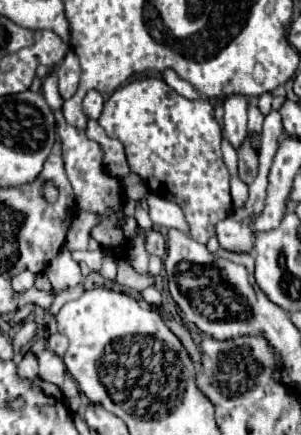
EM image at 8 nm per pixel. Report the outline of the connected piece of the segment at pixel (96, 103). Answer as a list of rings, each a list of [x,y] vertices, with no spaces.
[[[89,91],[83,99],[83,113],[87,115],[87,119],[97,119],[101,115],[103,109],[103,97],[99,91]]]

